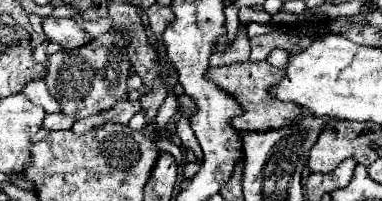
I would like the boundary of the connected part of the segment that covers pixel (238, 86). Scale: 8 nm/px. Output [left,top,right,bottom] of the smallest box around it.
[208,61,304,131]

